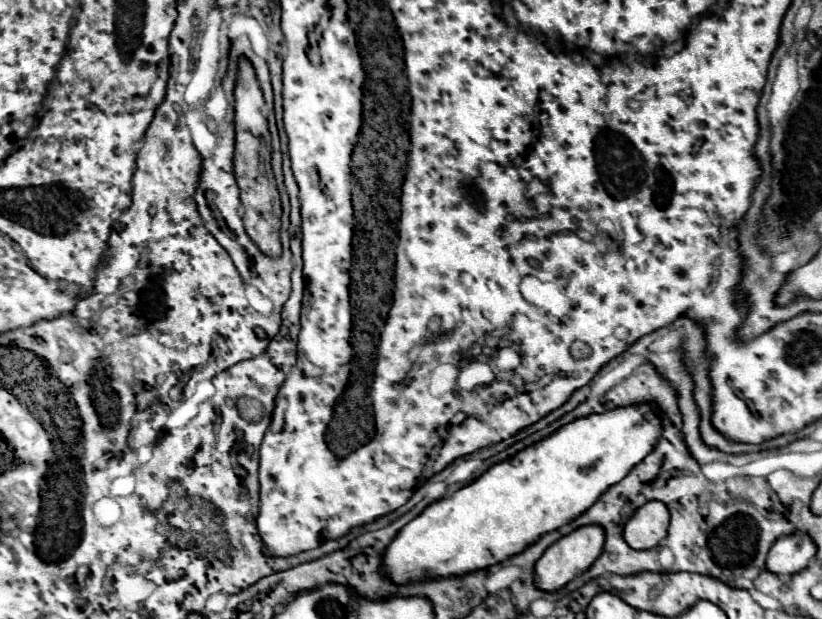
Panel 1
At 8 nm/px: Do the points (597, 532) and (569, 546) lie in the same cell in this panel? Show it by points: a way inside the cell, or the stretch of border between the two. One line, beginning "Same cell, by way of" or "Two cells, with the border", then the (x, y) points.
Same cell, by way of (579, 536)

